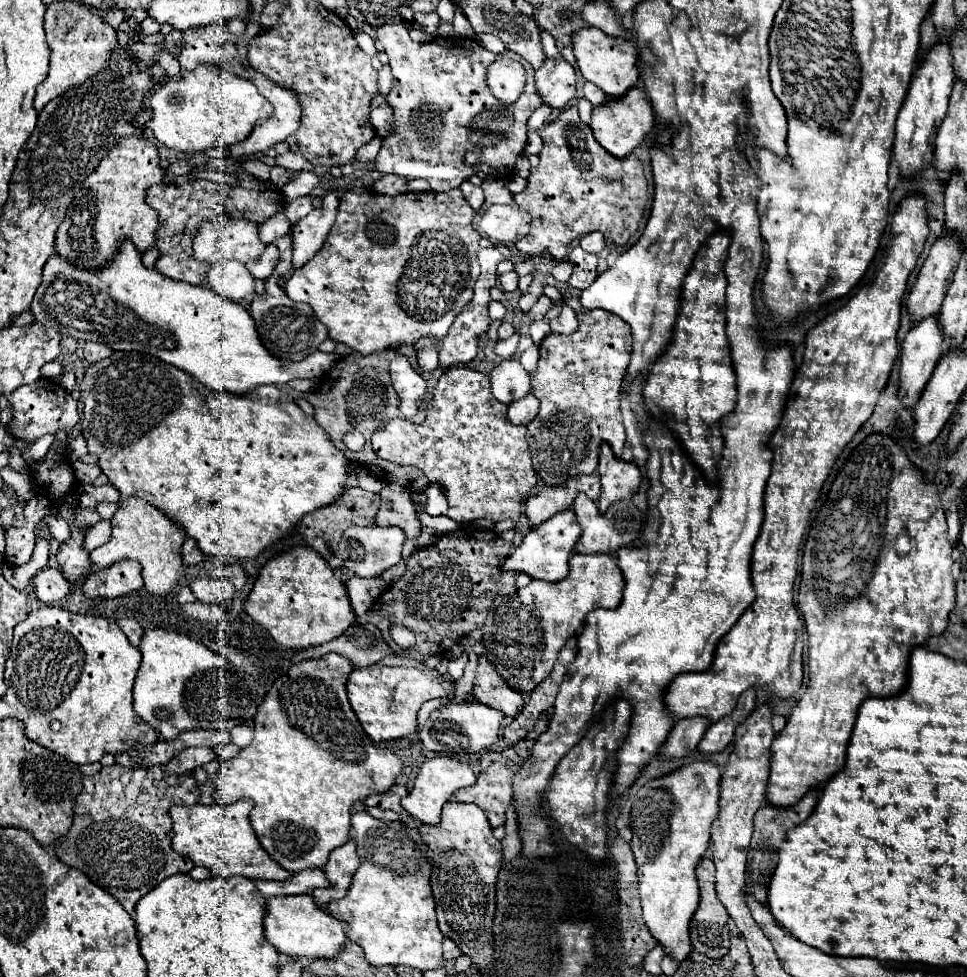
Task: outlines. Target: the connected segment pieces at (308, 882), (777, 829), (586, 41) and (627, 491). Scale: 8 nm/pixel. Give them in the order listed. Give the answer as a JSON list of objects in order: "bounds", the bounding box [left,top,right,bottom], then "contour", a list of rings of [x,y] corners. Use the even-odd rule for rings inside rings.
[{"bounds":[253,869,329,897],"contour":[[[305,869],[301,873],[295,873],[293,877],[285,881],[265,881],[255,879],[253,881],[257,889],[265,897],[279,897],[279,895],[297,895],[297,893],[313,893],[317,887],[329,887],[329,881],[323,873],[323,869]]]},{"bounds":[747,791,817,905],"contour":[[[811,791],[807,793],[795,807],[789,807],[789,809],[775,809],[771,805],[765,805],[763,809],[757,811],[757,817],[755,817],[755,831],[753,831],[753,839],[751,839],[751,845],[749,845],[749,853],[747,853],[747,893],[755,899],[755,901],[761,901],[763,905],[767,905],[767,889],[769,889],[769,881],[771,881],[771,875],[777,867],[777,861],[779,861],[779,845],[783,843],[785,835],[789,829],[801,825],[813,811],[817,803],[817,791]]]},{"bounds":[573,27,639,97],"contour":[[[589,27],[581,29],[581,33],[573,35],[573,51],[577,57],[577,67],[581,75],[595,83],[605,95],[609,97],[623,97],[635,83],[639,81],[639,71],[637,71],[637,47],[631,41],[619,39],[619,37],[609,37],[603,31]]]},{"bounds":[597,443,641,513],"contour":[[[601,443],[597,473],[601,475],[601,497],[597,501],[601,513],[605,513],[607,507],[619,499],[631,499],[641,483],[639,467],[615,459],[607,443]]]}]

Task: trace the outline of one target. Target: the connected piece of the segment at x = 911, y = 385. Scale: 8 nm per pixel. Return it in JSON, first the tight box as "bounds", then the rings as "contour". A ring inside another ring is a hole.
{"bounds":[899,317,943,409],"contour":[[[929,317],[923,323],[917,323],[905,337],[901,345],[901,373],[899,373],[899,399],[901,405],[907,409],[913,409],[913,405],[919,401],[927,381],[931,379],[931,373],[935,365],[939,363],[943,353],[943,333],[937,325],[937,317]]]}

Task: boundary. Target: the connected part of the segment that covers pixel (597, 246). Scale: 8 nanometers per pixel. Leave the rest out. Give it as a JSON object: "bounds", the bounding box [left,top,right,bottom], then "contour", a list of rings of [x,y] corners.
{"bounds":[579,233,605,253],"contour":[[[593,233],[591,237],[581,237],[579,241],[581,249],[585,249],[587,253],[599,253],[605,247],[605,237],[601,237],[599,233]]]}

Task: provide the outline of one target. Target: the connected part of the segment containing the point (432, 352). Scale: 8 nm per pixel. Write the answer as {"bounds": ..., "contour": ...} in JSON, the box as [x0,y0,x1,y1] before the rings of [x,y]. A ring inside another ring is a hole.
{"bounds":[417,347,437,373],"contour":[[[431,347],[431,349],[417,349],[417,369],[421,373],[431,373],[433,369],[437,369],[437,347]]]}

